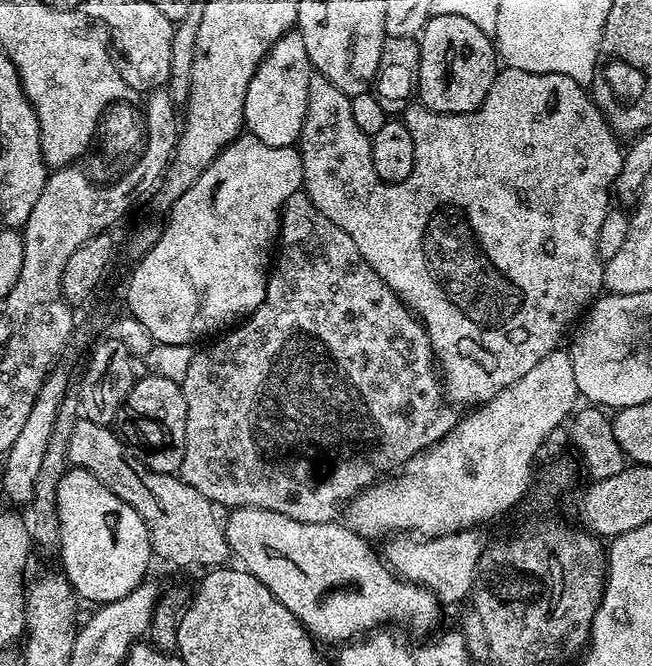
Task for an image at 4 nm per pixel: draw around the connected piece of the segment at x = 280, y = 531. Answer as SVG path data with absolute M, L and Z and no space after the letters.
M233 508L227 514L229 515L228 520L226 516L223 521L224 536L228 539L231 555L235 559L237 556L241 560L237 561L242 565L244 571L250 573L254 578L258 578L258 582L262 582L262 586L266 586L266 590L270 590L270 594L274 594L274 598L278 598L278 602L282 602L282 606L286 606L286 610L290 610L290 614L297 616L309 633L315 634L321 641L324 639L348 642L357 634L364 634L369 630L379 629L381 626L396 626L392 624L405 624L408 628L432 628L439 622L442 604L441 601L436 599L436 595L428 588L423 588L421 584L411 584L408 580L401 580L377 553L377 557L372 553L371 548L368 546L369 541L365 537L359 536L354 530L350 530L347 524L343 522L333 522L331 524L298 522L294 518L286 518L286 514L278 514L274 510L262 510L261 508Z

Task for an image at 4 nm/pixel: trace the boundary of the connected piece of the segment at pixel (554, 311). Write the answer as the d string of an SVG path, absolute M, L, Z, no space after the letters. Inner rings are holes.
M505 67L497 71L486 98L472 112L452 112L452 120L444 120L445 112L420 116L420 164L414 164L416 176L401 182L404 185L404 196L372 196L372 188L376 188L378 179L378 174L374 174L372 141L366 134L362 134L362 130L358 130L350 111L351 101L352 97L342 94L342 90L338 90L330 78L313 71L310 94L306 94L306 118L298 141L304 167L303 191L308 193L314 206L322 210L330 222L334 222L334 226L346 230L346 234L354 238L358 254L366 258L378 278L382 278L382 282L396 292L396 297L420 317L420 323L432 343L433 357L442 373L445 397L456 406L484 404L494 398L494 394L506 390L506 386L518 382L518 378L525 376L533 366L538 366L546 354L557 351L559 344L556 343L563 338L568 323L572 319L575 321L601 295L604 266L598 251L600 231L610 211L608 196L610 200L612 183L622 168L625 149L616 142L617 135L599 108L593 104L585 85L574 82L574 78L566 78L566 74L530 74L526 70Z

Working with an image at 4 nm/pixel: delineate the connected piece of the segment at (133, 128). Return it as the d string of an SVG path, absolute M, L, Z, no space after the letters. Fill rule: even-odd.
M131 88L128 96L119 96L102 110L95 141L82 160L84 180L88 180L92 188L100 188L100 192L104 192L104 188L116 188L116 184L148 156L148 144L152 144L152 115L142 103L141 93Z

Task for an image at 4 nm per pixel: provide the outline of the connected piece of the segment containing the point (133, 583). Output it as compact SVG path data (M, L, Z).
M75 466L69 467L57 486L57 514L60 523L60 558L62 571L72 584L72 590L81 601L93 600L93 605L112 604L118 598L126 598L130 590L145 583L148 563L153 563L152 543L142 518L118 494L106 490L94 474Z

